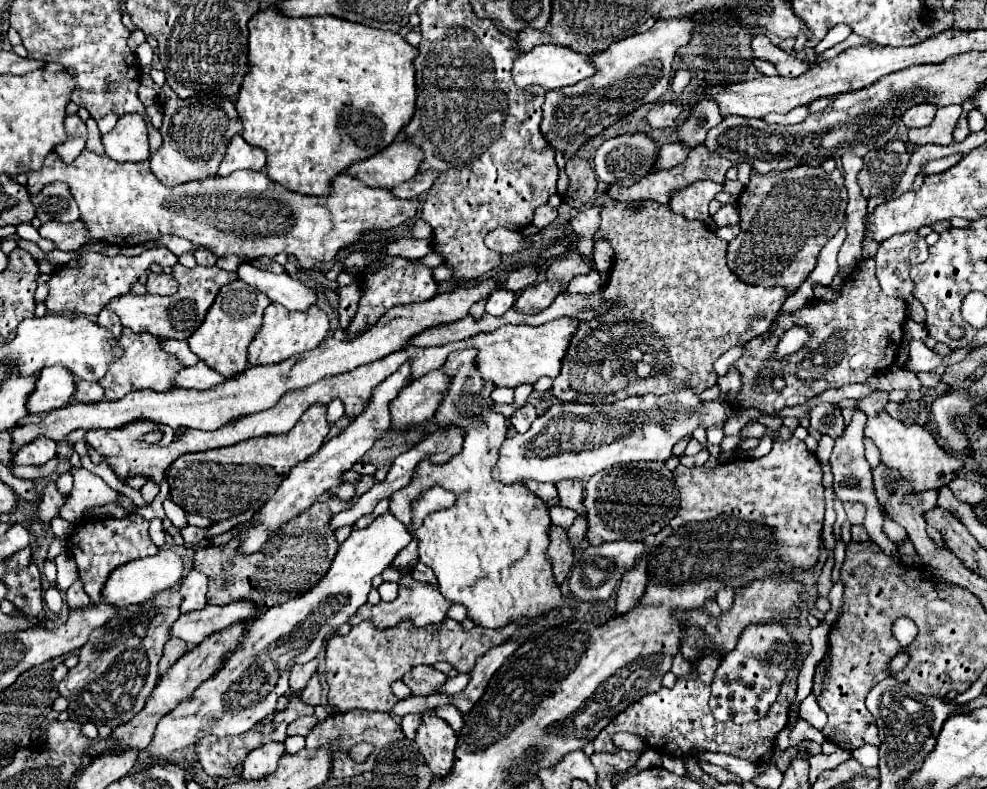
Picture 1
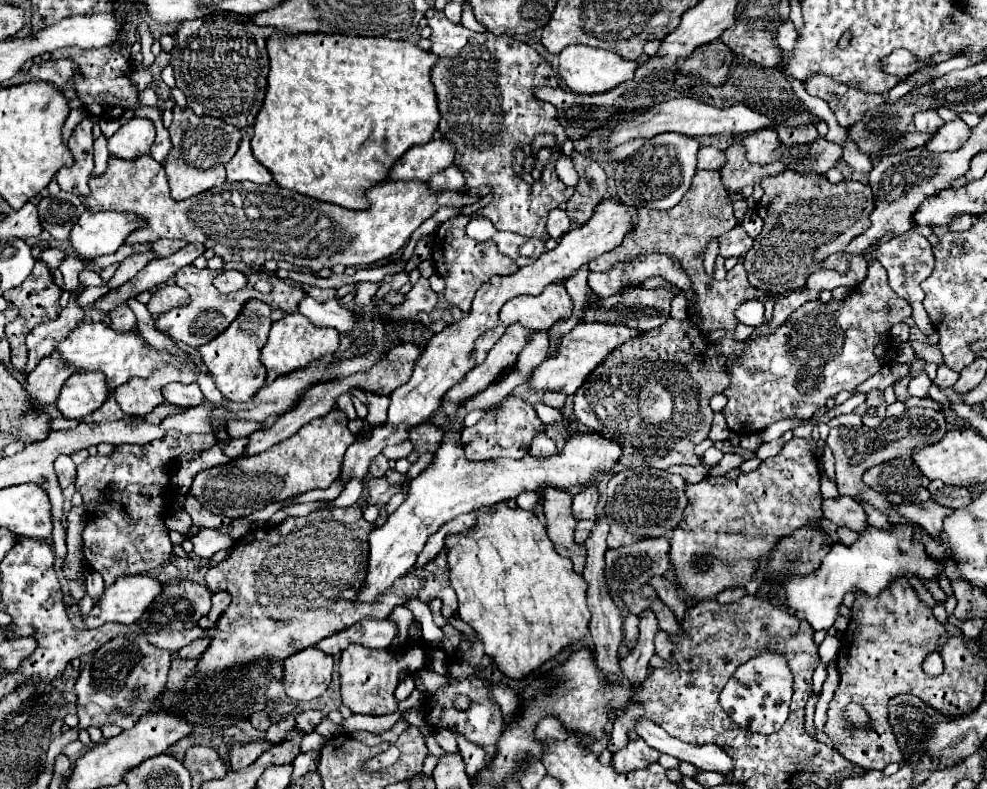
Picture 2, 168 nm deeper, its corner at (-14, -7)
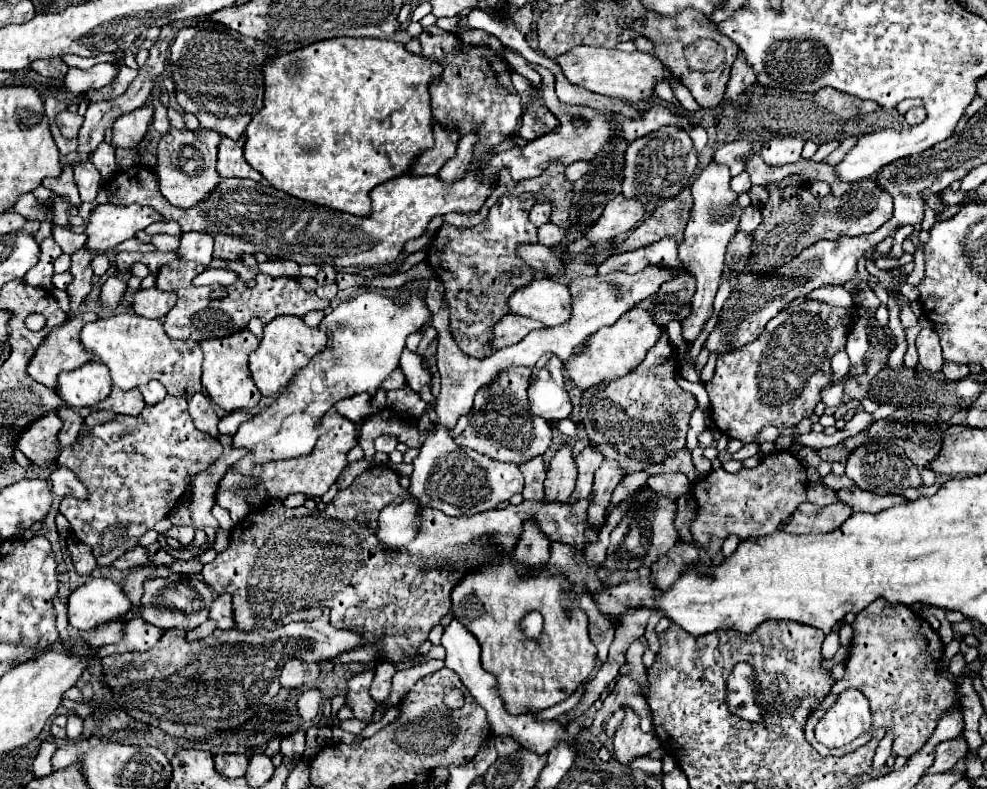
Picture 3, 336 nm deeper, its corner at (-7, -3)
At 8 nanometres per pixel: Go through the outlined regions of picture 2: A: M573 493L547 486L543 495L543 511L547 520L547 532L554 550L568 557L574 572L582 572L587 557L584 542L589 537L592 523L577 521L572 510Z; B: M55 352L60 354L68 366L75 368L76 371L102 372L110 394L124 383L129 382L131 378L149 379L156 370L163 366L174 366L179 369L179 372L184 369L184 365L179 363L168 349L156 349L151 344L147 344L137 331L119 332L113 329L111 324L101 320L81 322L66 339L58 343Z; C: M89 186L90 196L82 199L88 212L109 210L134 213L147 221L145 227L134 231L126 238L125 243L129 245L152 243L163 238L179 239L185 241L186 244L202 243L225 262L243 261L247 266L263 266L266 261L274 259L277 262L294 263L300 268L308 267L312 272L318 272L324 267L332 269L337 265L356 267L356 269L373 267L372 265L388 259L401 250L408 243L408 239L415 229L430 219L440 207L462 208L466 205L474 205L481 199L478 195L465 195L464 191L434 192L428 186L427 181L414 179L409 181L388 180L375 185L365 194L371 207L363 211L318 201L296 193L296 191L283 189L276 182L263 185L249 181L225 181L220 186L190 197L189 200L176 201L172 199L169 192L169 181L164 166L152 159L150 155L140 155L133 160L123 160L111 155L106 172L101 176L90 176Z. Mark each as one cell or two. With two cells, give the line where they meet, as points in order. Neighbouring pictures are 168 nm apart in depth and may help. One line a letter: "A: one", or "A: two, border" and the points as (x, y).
A: two, border (577, 521), (573, 528), (573, 539), (578, 544), (583, 545)
B: one
C: one

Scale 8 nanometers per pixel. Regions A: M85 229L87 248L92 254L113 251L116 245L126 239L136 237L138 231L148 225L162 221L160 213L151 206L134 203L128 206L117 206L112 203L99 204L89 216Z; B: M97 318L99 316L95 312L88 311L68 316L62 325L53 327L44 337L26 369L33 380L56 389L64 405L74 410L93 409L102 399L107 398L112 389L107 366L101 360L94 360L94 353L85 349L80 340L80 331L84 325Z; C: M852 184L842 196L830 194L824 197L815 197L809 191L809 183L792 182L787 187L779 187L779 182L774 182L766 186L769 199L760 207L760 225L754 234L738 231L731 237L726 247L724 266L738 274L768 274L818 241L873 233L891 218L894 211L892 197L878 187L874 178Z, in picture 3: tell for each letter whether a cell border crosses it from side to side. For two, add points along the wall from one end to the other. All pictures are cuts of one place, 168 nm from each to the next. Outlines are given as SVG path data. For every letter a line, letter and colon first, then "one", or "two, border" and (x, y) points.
A: one
B: two, border (93, 360), (89, 360), (72, 370), (64, 369), (56, 378), (56, 388)
C: two, border (754, 234), (750, 244), (750, 254), (746, 261), (746, 271)

